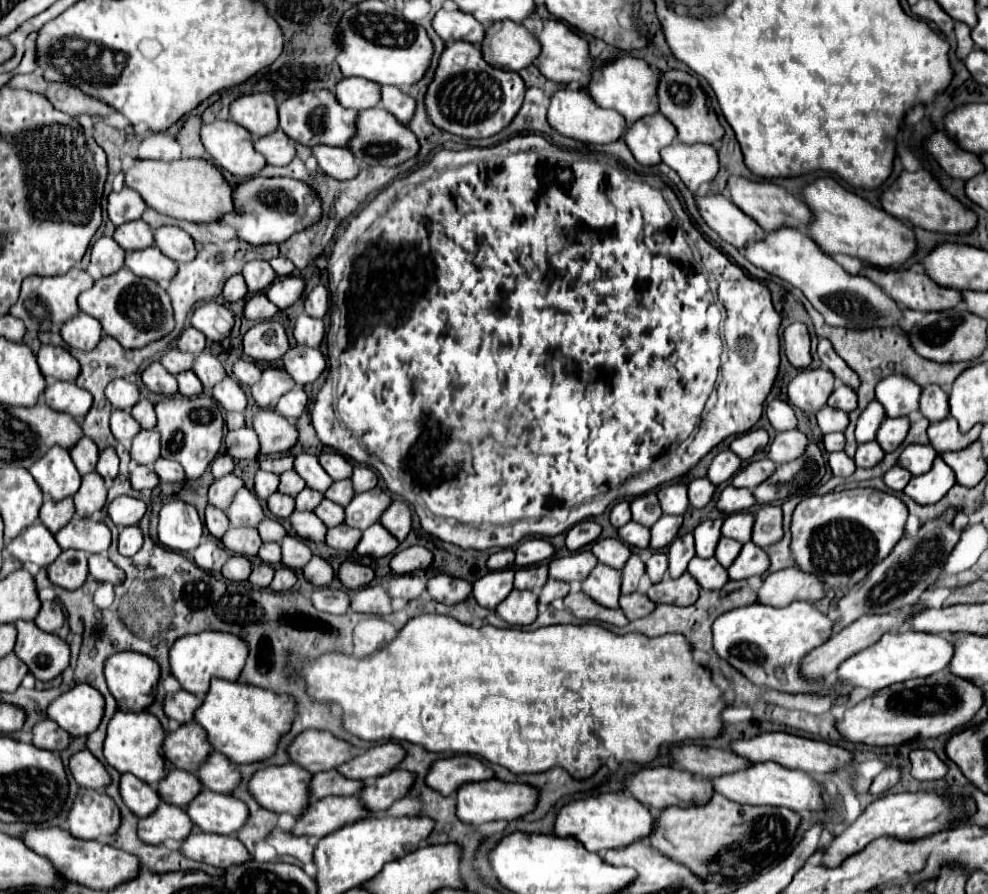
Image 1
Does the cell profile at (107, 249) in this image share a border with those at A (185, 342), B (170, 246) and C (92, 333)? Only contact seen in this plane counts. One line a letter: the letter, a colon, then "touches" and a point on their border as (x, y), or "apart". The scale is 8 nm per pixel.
A: apart
B: apart
C: apart

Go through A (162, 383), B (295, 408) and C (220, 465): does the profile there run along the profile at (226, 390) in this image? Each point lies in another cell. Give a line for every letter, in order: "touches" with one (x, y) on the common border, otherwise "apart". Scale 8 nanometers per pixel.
A: apart
B: apart
C: apart

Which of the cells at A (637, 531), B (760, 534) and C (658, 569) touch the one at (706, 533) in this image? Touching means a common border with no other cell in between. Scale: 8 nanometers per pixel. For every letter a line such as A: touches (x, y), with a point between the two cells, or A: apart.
A: apart
B: apart
C: apart

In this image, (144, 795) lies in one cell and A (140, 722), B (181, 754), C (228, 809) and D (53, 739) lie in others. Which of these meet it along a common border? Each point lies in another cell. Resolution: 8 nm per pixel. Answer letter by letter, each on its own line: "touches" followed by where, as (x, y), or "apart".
A: touches (138, 778)
B: apart
C: apart
D: apart

